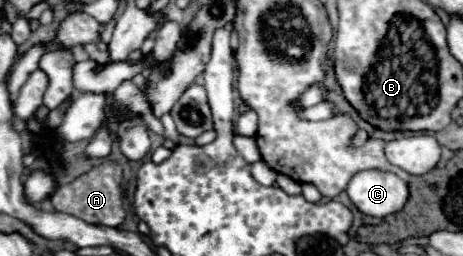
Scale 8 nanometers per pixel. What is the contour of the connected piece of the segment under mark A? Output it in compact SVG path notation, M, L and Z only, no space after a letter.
M102 161L100 165L92 167L88 173L74 179L70 185L58 187L50 201L56 211L74 215L92 225L106 225L106 227L120 227L126 219L126 211L122 205L122 167L116 161Z

